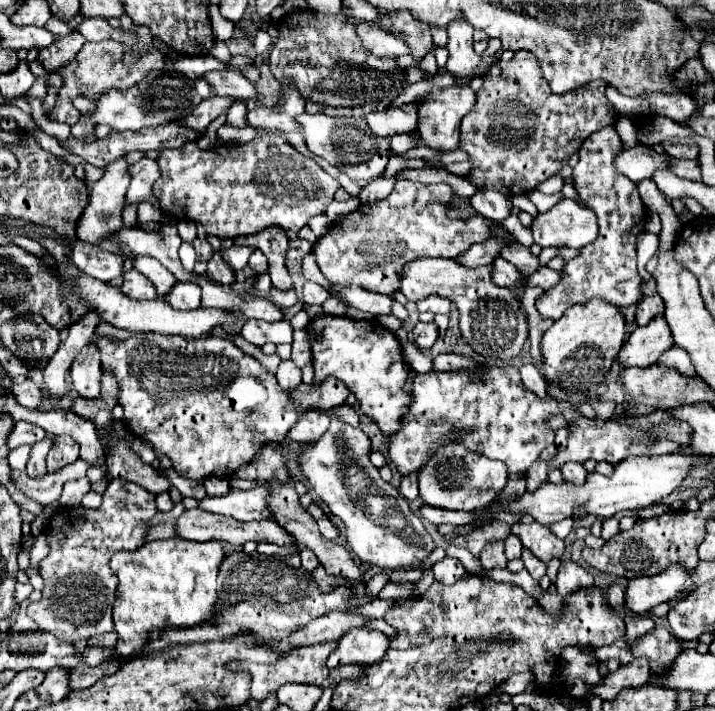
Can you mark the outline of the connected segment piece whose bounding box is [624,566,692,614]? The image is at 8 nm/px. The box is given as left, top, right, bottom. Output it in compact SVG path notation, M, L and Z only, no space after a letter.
M670 566L668 570L664 570L664 574L630 580L624 602L630 612L644 614L654 606L668 602L686 588L692 588L690 572L680 570L680 566Z

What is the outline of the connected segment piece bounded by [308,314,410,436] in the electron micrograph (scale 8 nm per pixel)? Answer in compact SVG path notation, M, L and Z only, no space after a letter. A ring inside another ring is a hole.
M316 316L308 324L308 336L314 344L312 366L314 382L334 374L334 378L348 384L356 396L360 408L370 414L384 434L394 434L400 426L400 418L408 408L408 392L404 390L408 378L408 366L402 362L400 344L392 332L382 328L376 320L350 320L346 316Z

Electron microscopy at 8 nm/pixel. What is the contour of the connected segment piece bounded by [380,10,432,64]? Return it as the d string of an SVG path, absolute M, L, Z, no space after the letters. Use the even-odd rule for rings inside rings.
M390 12L380 20L384 28L390 28L394 36L402 38L404 42L410 44L412 54L416 56L416 64L420 64L422 56L426 56L432 48L432 36L430 36L430 26L424 22L418 22L412 18L408 12Z

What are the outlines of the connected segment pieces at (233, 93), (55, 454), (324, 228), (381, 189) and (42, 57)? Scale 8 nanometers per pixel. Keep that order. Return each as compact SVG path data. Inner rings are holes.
M226 68L220 72L206 72L204 78L210 86L216 88L218 96L230 96L236 100L258 100L258 92L253 84L235 68Z
M54 438L54 444L48 452L48 464L60 464L60 466L66 466L66 464L72 464L78 460L78 450L76 450L76 442L72 442L72 438Z
M314 216L310 222L308 222L308 226L310 226L310 230L320 238L320 236L324 236L328 230L330 230L330 220L326 218L326 216Z
M398 174L392 176L380 177L365 186L359 194L361 204L369 204L382 200L390 194L399 180Z
M78 30L70 32L68 36L58 36L54 40L54 44L40 50L38 60L42 62L46 72L56 72L56 70L60 70L60 66L66 66L80 52L84 42L86 42L86 38Z

